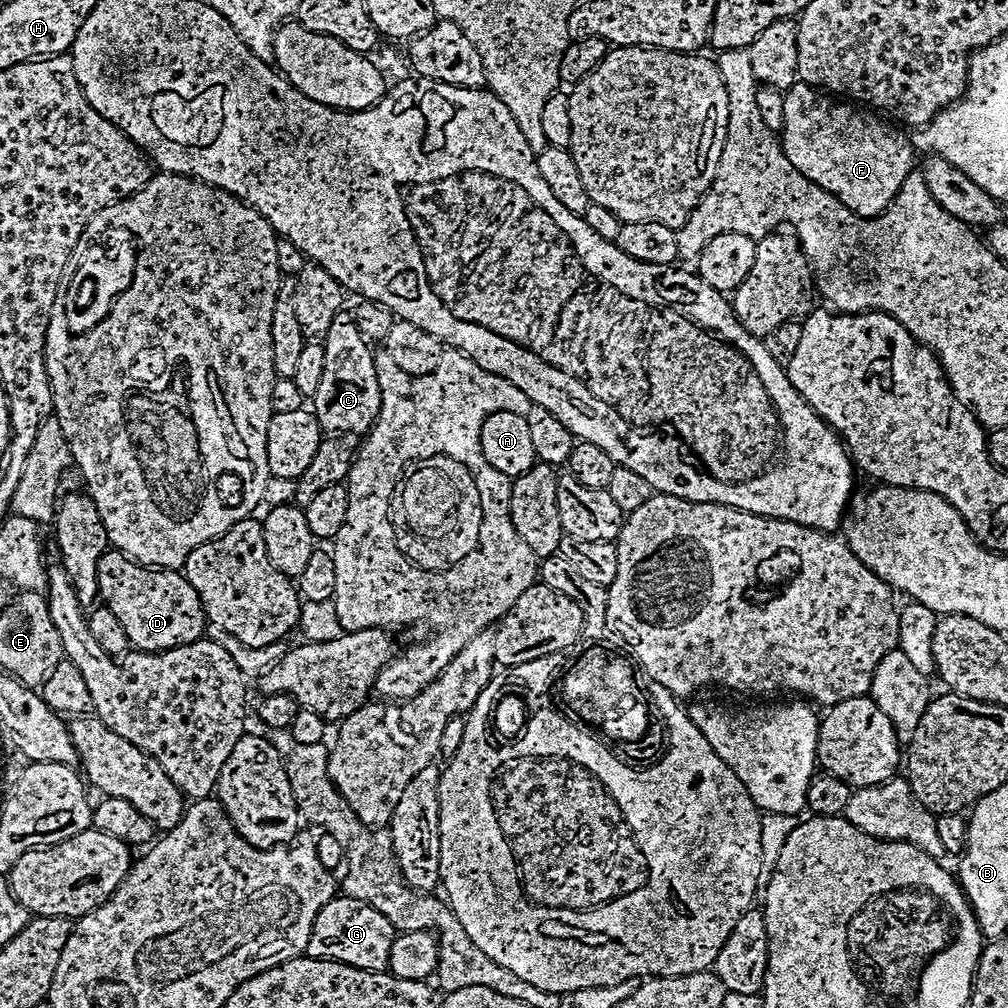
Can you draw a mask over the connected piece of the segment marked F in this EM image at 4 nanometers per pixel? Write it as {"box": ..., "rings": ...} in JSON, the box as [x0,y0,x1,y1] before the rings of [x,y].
{"box":[782,84,914,218],"rings":[[[793,84],[784,92],[784,100],[782,147],[788,161],[861,218],[875,218],[887,210],[914,170],[909,133],[875,111],[833,98],[809,84]]]}

